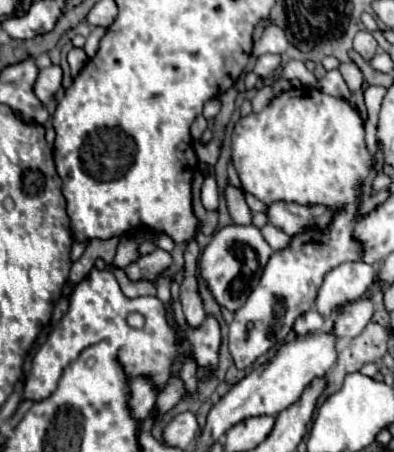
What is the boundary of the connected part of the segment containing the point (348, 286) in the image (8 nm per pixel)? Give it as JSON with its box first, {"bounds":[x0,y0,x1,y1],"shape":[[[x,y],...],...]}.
{"bounds":[316,262,374,318],"shape":[[[346,262],[336,266],[324,276],[324,282],[316,296],[316,310],[324,318],[330,310],[346,300],[362,296],[374,280],[374,266],[366,262]]]}

